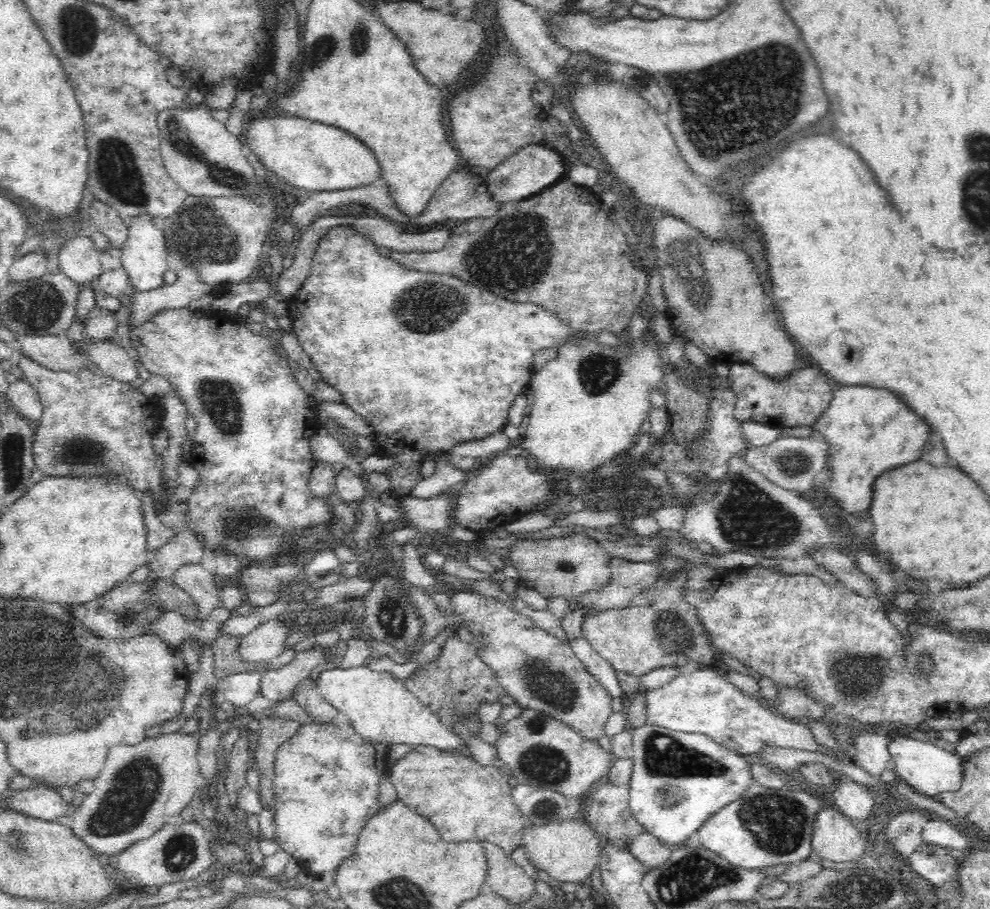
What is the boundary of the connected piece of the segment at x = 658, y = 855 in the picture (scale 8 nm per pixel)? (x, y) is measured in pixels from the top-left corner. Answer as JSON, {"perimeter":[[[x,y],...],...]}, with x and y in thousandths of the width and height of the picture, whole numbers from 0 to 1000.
{"perimeter":[[[655,914],[645,917],[634,933],[640,939],[640,944],[648,948],[655,957],[672,949],[677,944],[680,934],[675,930],[669,930],[665,921],[661,921]]]}

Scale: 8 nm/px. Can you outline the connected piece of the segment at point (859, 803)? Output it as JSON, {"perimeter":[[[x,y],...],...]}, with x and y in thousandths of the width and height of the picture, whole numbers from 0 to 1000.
{"perimeter":[[[865,859],[844,860],[842,865],[842,880],[846,891],[861,904],[871,908],[879,898],[884,883],[877,868]]]}

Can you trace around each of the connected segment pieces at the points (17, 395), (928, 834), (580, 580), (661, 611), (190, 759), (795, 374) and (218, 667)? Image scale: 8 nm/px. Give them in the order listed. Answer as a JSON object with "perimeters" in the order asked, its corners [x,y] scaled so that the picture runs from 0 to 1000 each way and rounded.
{"perimeters":[[[[20,416],[9,425],[7,437],[16,454],[29,461],[33,468],[41,464],[43,447],[38,431],[31,425],[26,416]]],[[[939,899],[931,915],[933,926],[952,931],[952,933],[973,935],[978,938],[983,936],[978,932],[978,920],[971,916],[971,909],[949,900]]],[[[588,585],[564,592],[529,592],[513,603],[509,614],[521,625],[528,645],[552,658],[567,656],[582,662],[588,653],[606,649],[617,639],[617,614],[605,595]]],[[[687,636],[669,653],[662,651],[663,659],[655,667],[593,674],[588,684],[588,700],[622,738],[627,737],[645,746],[662,735],[687,735],[695,728],[704,728],[708,735],[717,735],[722,715],[703,669],[692,658],[691,646],[693,636]]],[[[177,804],[156,812],[146,811],[143,816],[136,820],[123,817],[114,821],[108,829],[103,847],[94,858],[96,868],[71,894],[74,900],[71,911],[75,917],[95,934],[97,939],[106,939],[110,943],[121,939],[135,926],[152,922],[152,919],[162,913],[169,902],[182,901],[184,891],[200,876],[202,865],[205,862],[201,853],[200,820],[199,806],[187,807]]],[[[754,398],[741,399],[736,405],[736,425],[743,432],[743,461],[751,465],[766,464],[783,471],[821,470],[838,447],[844,425],[834,416],[826,403],[805,403],[791,417],[778,417]]],[[[234,702],[232,708],[218,708],[216,713],[216,741],[220,748],[227,747],[231,741],[241,739],[273,737],[274,727],[267,730],[257,730],[242,726],[238,704]]]]}

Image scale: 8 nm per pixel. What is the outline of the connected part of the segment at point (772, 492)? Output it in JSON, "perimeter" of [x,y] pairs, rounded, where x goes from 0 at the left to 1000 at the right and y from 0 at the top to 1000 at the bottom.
{"perimeter":[[[753,499],[736,507],[733,523],[719,550],[706,557],[694,556],[691,576],[685,584],[691,592],[715,596],[728,608],[749,607],[772,615],[807,616],[832,601],[848,605],[861,601],[859,589],[842,583],[828,564],[830,560],[822,558],[804,541],[777,530],[769,519],[754,509]]]}

